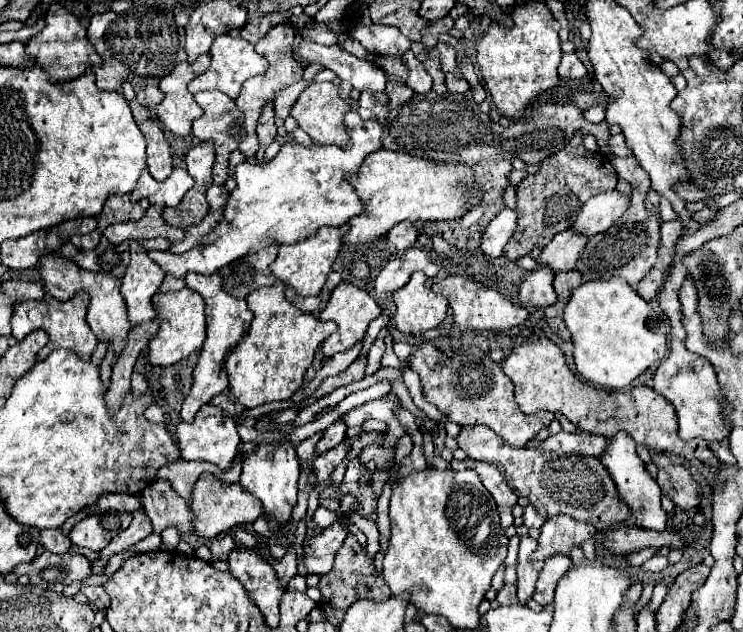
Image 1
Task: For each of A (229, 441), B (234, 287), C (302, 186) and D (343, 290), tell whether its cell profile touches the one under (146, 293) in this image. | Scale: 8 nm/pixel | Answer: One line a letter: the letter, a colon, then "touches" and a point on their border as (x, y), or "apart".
A: apart
B: apart
C: touches (156, 262)
D: apart

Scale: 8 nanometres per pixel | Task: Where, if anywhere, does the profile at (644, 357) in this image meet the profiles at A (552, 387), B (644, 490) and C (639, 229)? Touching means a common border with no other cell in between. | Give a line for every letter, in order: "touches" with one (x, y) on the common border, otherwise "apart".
A: touches (597, 386)
B: apart
C: touches (610, 277)

